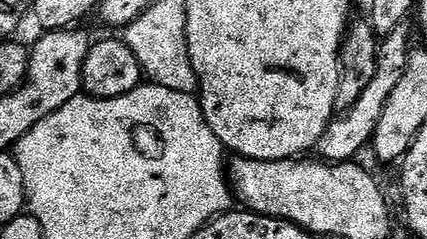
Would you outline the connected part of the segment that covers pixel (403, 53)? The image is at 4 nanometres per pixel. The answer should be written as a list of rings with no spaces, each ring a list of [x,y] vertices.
[[[400,31],[394,32],[391,36],[386,37],[379,48],[378,54],[378,72],[373,76],[372,82],[362,92],[361,98],[351,108],[346,109],[342,114],[336,115],[335,119],[331,121],[331,125],[325,130],[325,134],[317,145],[317,152],[320,152],[322,159],[327,162],[351,162],[356,159],[355,155],[358,154],[364,147],[365,149],[372,143],[374,132],[378,126],[381,116],[384,114],[384,107],[388,102],[391,94],[395,91],[396,86],[406,72],[408,66],[409,53],[411,51],[411,44],[403,36],[404,33]]]

